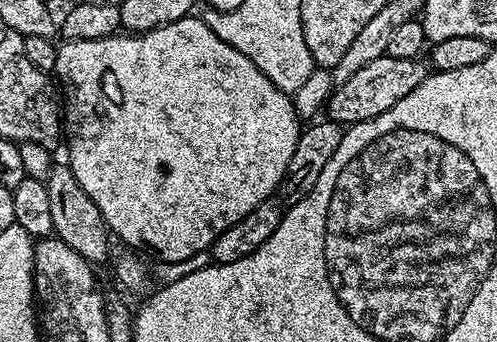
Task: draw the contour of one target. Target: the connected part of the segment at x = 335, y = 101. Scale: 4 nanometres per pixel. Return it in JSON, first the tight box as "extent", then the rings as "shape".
{"extent":[328,55,428,126],"shape":[[[385,55],[376,58],[376,62],[368,62],[368,66],[360,66],[348,82],[337,85],[328,99],[329,119],[337,124],[349,126],[359,124],[368,118],[376,118],[384,114],[384,110],[392,110],[400,98],[408,98],[420,82],[428,75],[428,68],[421,59],[409,60],[408,58],[392,58]]]}

